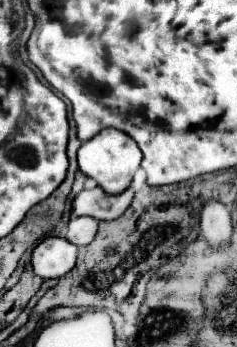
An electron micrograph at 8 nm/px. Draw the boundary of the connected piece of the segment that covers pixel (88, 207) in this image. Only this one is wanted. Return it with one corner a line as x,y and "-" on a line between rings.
99,186
91,190
83,190
73,200
73,210
77,216
93,216
97,220
115,220
119,218
133,200
133,188
127,188
125,192
113,196
105,194

